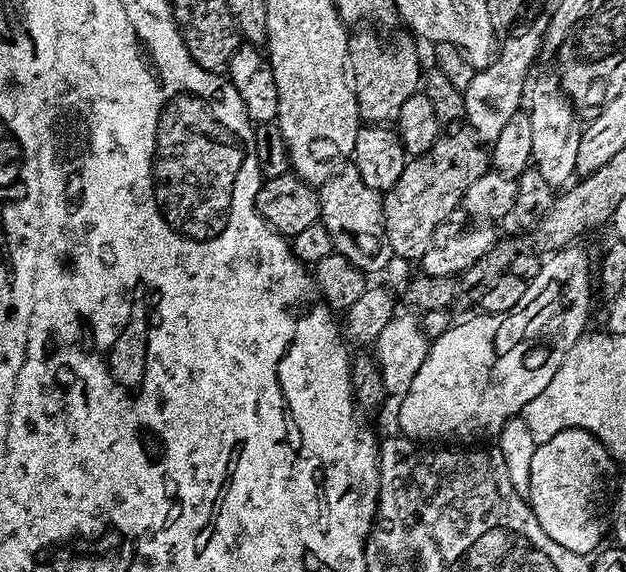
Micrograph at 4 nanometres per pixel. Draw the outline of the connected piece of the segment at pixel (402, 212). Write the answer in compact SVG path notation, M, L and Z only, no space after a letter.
M463 128L457 134L441 133L434 145L426 152L409 157L402 168L402 176L398 176L398 184L390 188L383 195L384 200L384 227L386 240L390 240L390 248L397 259L412 258L419 260L430 248L430 240L434 240L434 232L438 224L449 221L457 209L461 209L466 188L478 180L478 176L487 174L490 169L490 154L485 143L481 142L471 129Z

